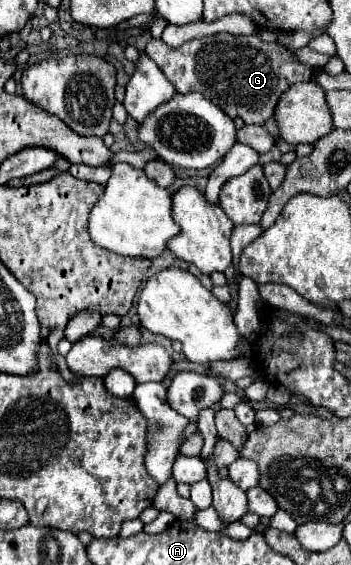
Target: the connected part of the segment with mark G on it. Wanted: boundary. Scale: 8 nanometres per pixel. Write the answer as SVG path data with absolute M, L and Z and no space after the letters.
M221 32L215 36L193 38L179 48L169 48L163 40L149 40L147 54L177 92L201 92L225 114L231 118L239 116L245 124L263 124L273 116L279 96L291 84L307 82L313 74L313 68L303 68L285 46L261 42L255 34L235 36Z

